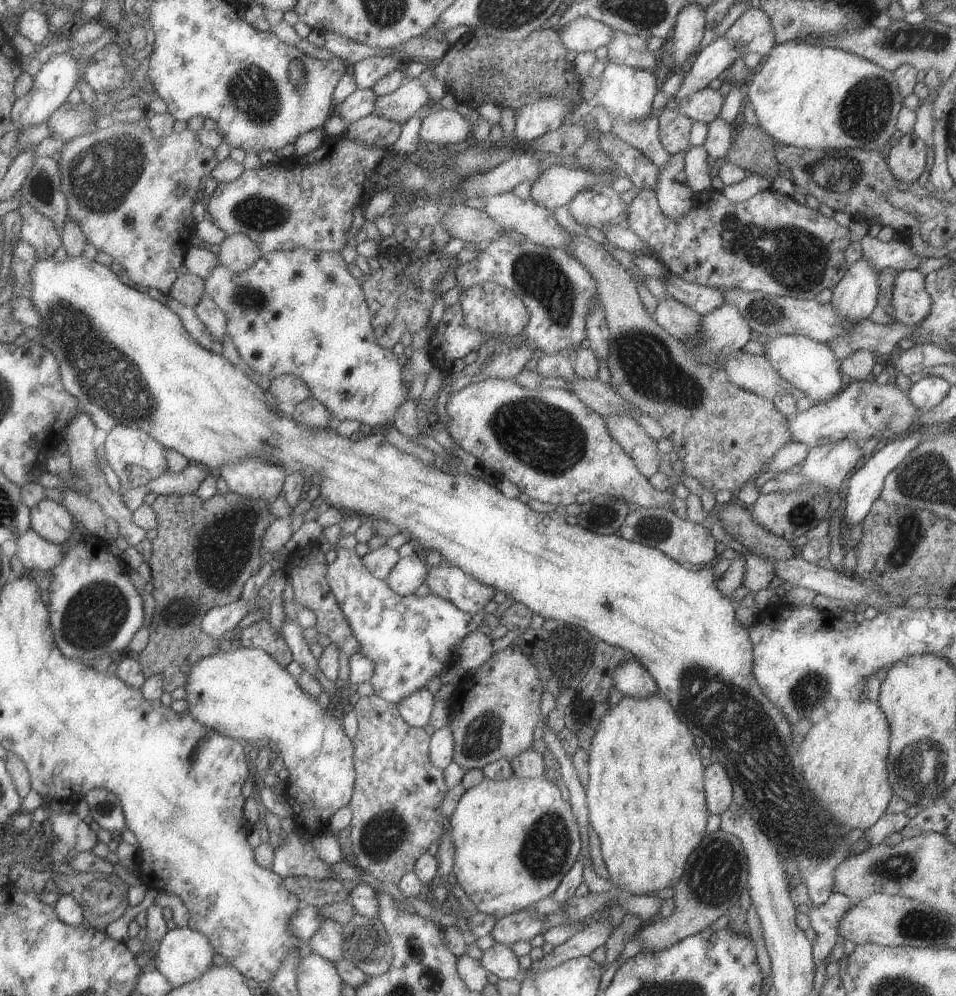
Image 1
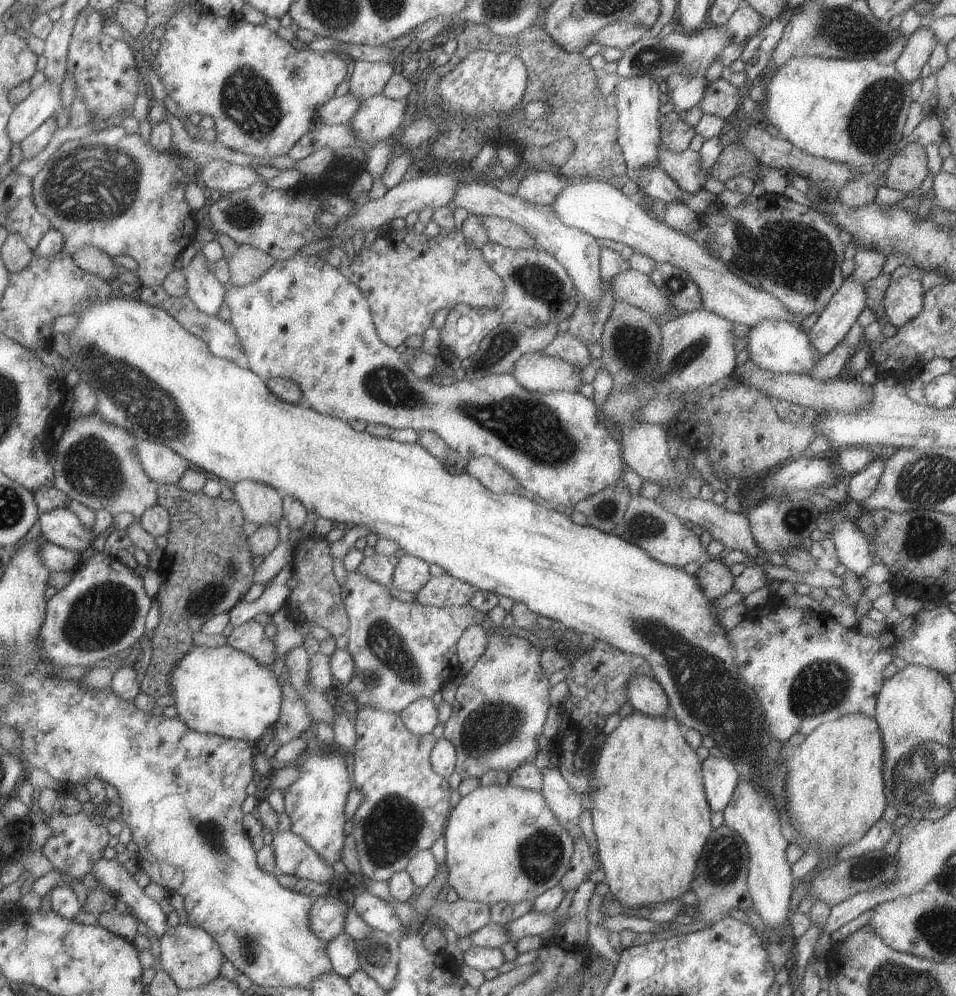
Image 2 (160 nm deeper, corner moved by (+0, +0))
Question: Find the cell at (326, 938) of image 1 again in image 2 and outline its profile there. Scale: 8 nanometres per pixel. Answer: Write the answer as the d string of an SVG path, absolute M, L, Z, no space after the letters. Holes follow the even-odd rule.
M349 933L340 934L328 944L328 953L334 964L334 972L348 979L362 969L357 940Z

